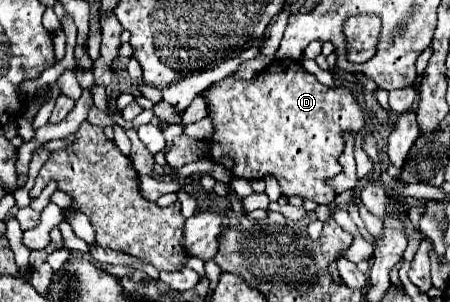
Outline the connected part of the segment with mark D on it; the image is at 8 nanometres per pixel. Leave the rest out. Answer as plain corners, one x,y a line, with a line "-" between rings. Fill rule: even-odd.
285,59
273,61
251,81
237,81
233,77
219,81
217,85
207,89
205,101
215,131
205,145
195,143
193,139
189,141
197,161
201,147
207,147
211,153
211,161
223,165
227,171
233,173
233,177
243,177
251,181
265,175
275,175
285,195
307,197
321,205
329,205
335,201
337,193
327,181
343,171
339,165
339,155
345,149
343,133
359,131
363,127
363,109
347,89
327,89
311,73
307,73
299,61

